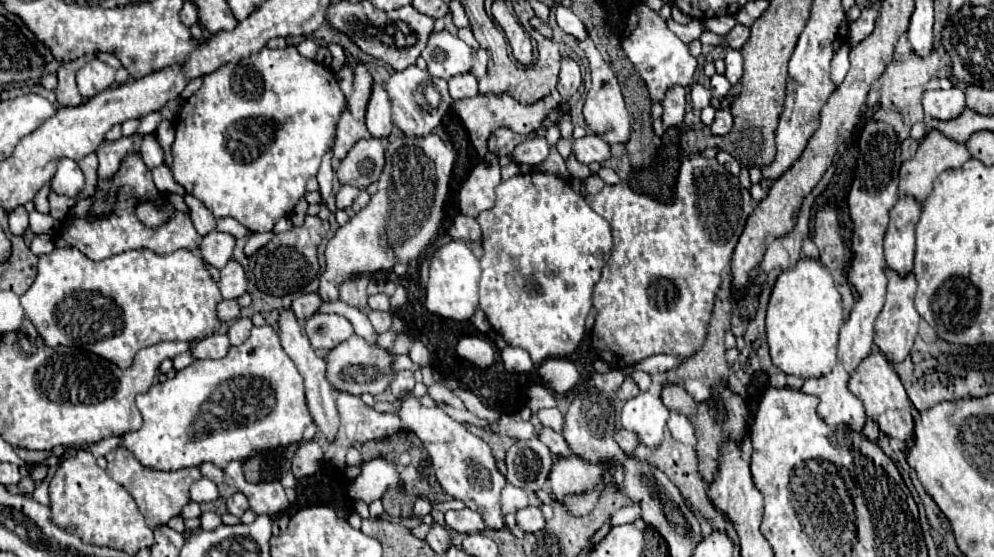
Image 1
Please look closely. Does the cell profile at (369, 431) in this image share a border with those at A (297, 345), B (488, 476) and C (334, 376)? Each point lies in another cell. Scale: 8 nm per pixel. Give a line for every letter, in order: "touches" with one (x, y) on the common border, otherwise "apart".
A: touches (339, 418)
B: touches (400, 419)
C: touches (348, 392)

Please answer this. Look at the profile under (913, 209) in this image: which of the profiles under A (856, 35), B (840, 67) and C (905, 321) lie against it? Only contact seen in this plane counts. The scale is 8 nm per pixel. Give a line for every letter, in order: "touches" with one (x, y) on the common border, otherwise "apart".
A: apart
B: apart
C: touches (897, 271)

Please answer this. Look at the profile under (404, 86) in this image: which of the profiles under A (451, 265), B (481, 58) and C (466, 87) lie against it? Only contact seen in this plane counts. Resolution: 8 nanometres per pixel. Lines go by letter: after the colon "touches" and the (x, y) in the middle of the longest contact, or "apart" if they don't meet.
A: apart
B: apart
C: touches (449, 91)

